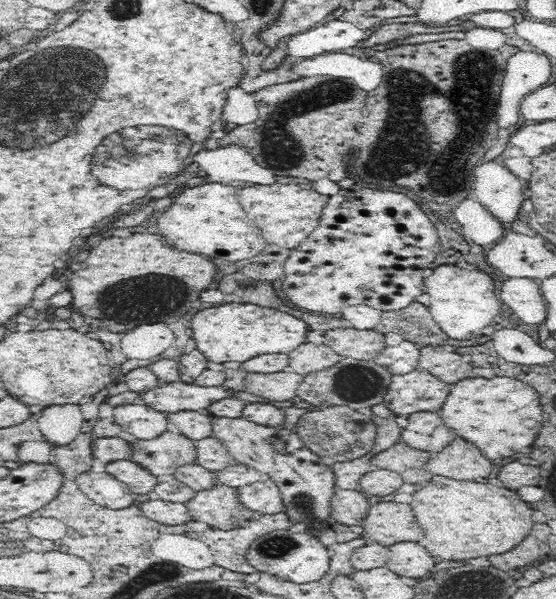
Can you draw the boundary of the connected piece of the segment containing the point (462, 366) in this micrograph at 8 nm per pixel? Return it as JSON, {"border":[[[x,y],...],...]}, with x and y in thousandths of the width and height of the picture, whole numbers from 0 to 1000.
{"border":[[[793,574],[754,578],[752,613],[772,619],[802,639],[820,639],[835,629],[871,629],[874,616],[849,613],[831,599],[831,593],[817,586],[799,586]]]}

